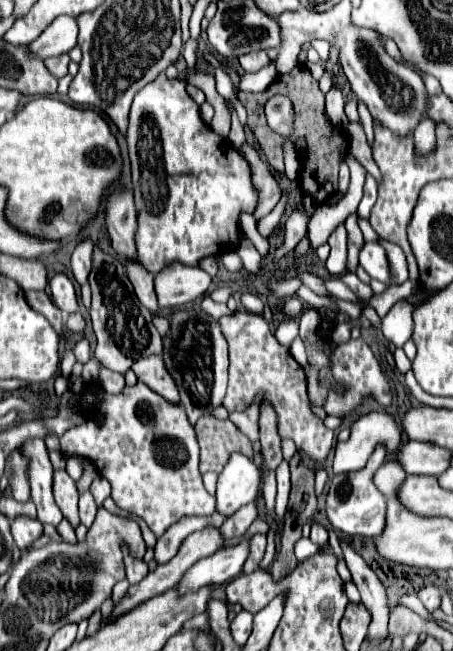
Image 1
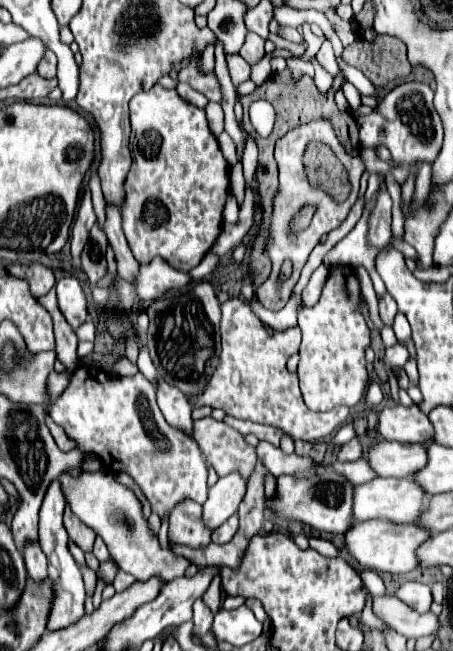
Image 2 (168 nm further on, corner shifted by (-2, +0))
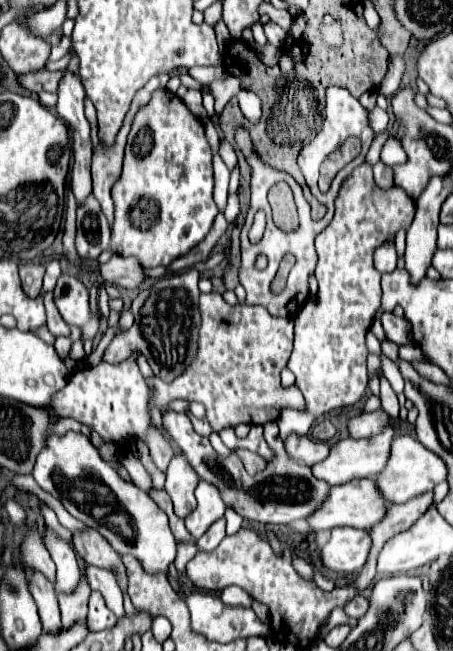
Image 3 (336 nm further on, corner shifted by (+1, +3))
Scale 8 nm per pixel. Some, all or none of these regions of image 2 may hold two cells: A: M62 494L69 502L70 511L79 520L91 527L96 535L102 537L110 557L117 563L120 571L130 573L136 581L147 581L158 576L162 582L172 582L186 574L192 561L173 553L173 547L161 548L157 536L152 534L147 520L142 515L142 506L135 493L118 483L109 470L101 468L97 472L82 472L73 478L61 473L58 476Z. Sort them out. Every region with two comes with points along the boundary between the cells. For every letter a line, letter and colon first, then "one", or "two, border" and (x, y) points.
A: one

